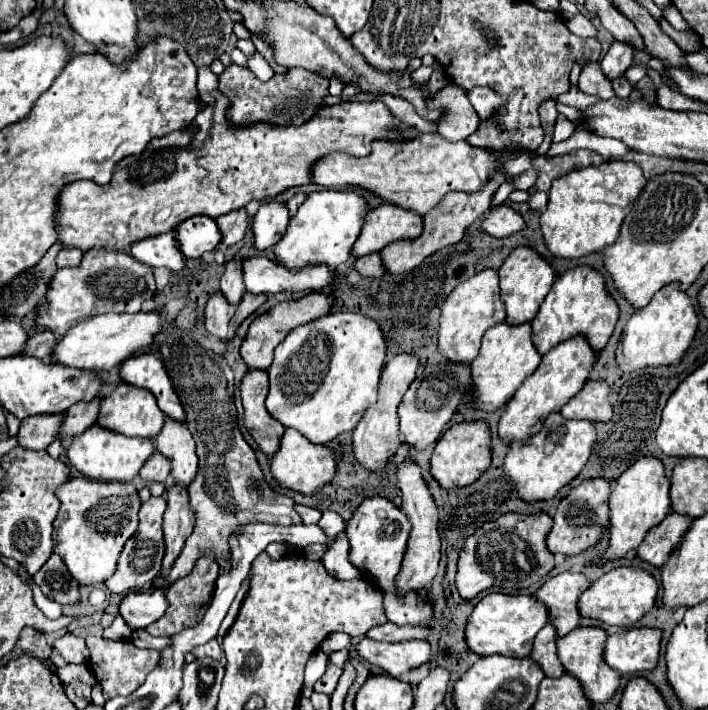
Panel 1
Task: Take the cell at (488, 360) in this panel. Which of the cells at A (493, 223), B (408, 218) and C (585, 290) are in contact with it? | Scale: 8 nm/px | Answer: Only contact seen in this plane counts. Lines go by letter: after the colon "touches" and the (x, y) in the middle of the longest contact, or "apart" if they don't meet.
A: apart
B: apart
C: touches (533, 341)

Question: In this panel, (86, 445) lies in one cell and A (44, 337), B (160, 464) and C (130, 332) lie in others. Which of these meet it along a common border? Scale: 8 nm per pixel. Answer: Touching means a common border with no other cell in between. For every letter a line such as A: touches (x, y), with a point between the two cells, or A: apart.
A: apart
B: touches (144, 464)
C: apart

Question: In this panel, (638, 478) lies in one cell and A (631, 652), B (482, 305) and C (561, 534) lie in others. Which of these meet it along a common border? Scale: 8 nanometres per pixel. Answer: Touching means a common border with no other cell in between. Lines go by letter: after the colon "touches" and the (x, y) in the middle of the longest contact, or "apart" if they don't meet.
A: apart
B: apart
C: touches (608, 505)

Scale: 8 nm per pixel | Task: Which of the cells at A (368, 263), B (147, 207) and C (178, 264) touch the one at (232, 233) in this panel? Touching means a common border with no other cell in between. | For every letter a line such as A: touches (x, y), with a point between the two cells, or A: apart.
A: apart
B: touches (229, 212)
C: apart

